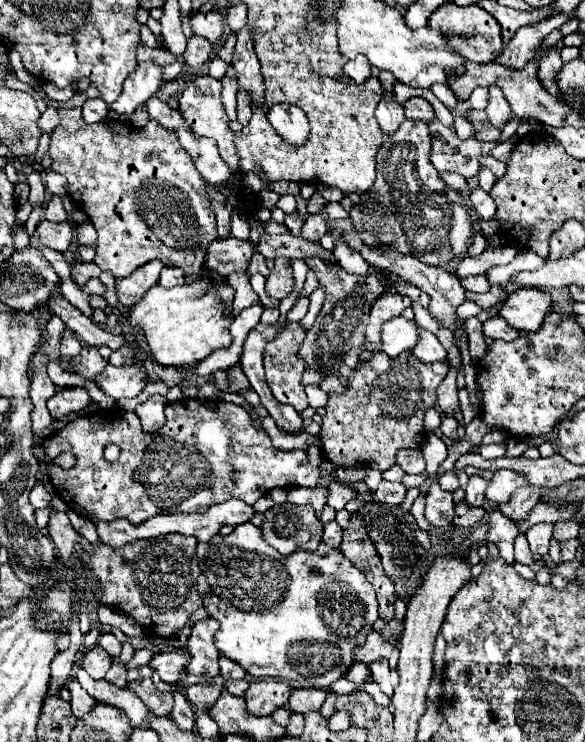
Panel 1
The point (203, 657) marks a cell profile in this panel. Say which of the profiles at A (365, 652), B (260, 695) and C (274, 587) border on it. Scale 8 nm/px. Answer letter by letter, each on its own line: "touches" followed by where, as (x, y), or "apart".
A: apart
B: apart
C: touches (215, 633)

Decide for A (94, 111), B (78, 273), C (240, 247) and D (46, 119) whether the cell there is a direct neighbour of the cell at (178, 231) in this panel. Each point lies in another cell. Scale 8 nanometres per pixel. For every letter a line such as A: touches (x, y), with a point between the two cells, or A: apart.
A: touches (88, 122)
B: touches (98, 266)
C: touches (205, 255)
D: touches (58, 122)

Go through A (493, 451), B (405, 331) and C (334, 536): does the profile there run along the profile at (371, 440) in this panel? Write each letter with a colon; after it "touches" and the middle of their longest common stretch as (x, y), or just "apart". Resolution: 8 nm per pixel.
A: apart
B: touches (396, 356)
C: apart

